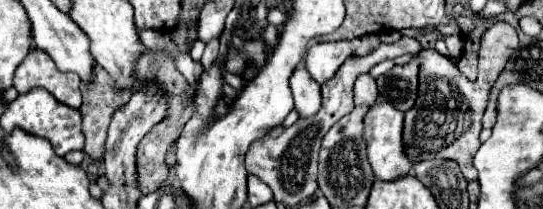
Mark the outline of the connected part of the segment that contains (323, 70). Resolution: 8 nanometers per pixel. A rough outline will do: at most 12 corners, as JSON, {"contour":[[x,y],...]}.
{"contour":[[378,35],[352,41],[316,43],[306,69],[324,85],[352,51],[374,51]]}

